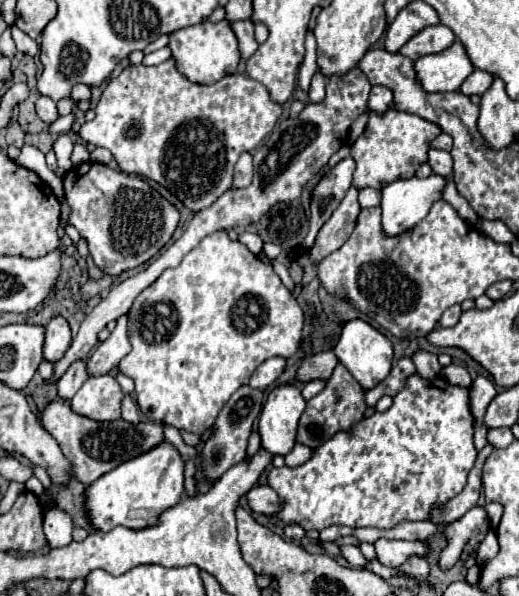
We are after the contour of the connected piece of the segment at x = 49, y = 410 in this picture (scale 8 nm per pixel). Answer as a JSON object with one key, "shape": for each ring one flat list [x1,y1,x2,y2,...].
{"shape":[[55,399,49,401,41,411,37,411,43,427,55,437,55,441,59,443,63,455,73,463,75,469,75,479,81,483,93,483,97,481,103,473,115,469,117,465,121,465,127,459,133,459,149,449,153,449,155,445,159,445,163,441,163,431,159,423,127,423,123,419,113,421,113,431,111,431,111,423,97,423,93,419,87,419,79,413,75,413,69,403,65,403,63,399]]}

